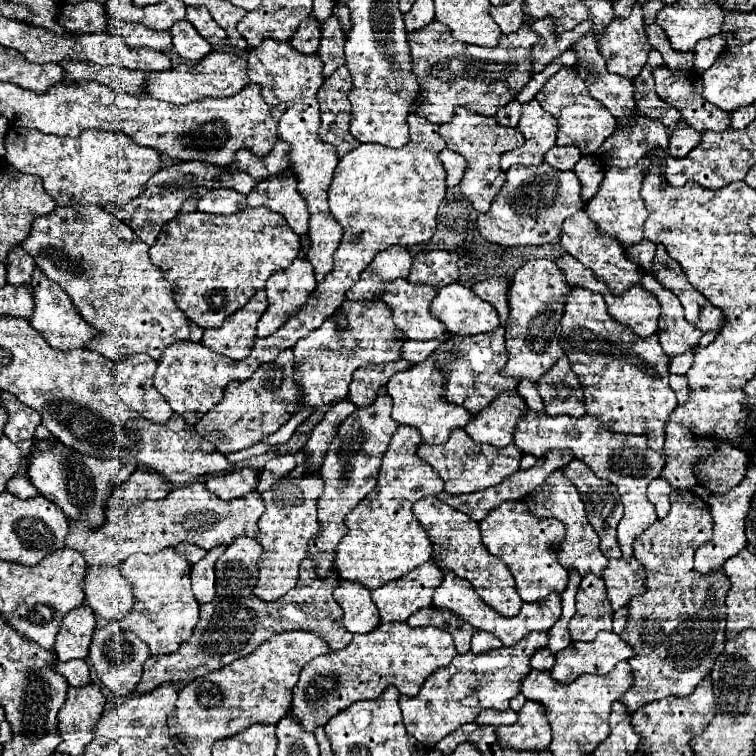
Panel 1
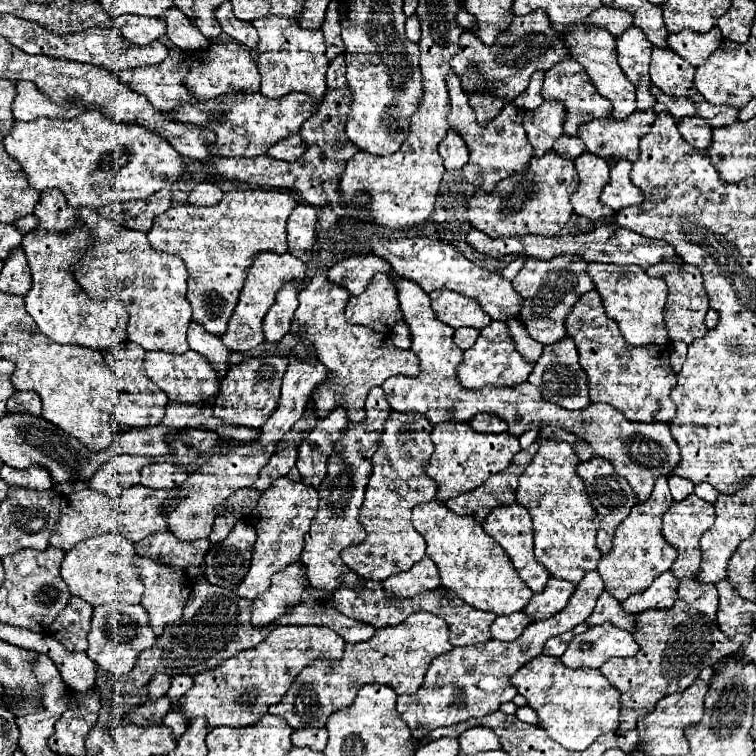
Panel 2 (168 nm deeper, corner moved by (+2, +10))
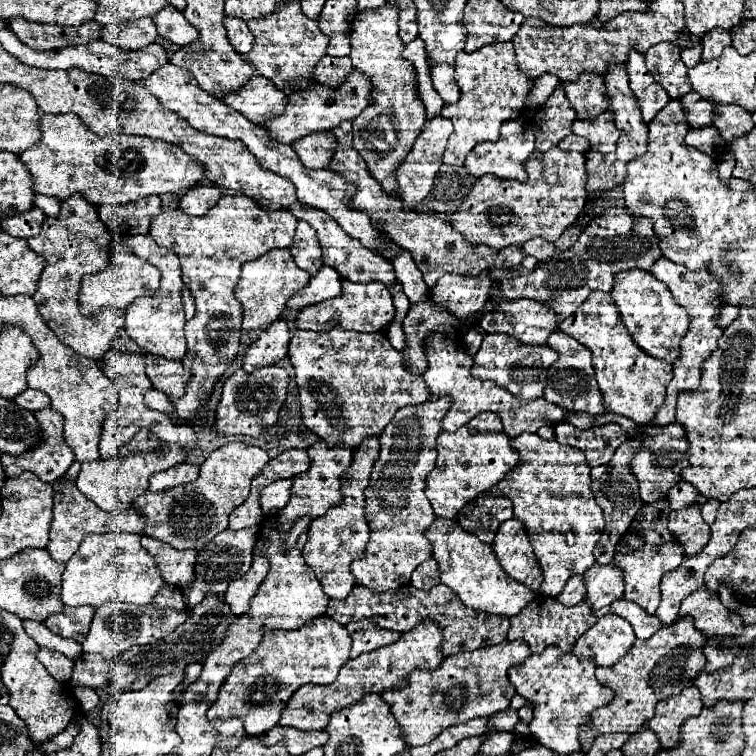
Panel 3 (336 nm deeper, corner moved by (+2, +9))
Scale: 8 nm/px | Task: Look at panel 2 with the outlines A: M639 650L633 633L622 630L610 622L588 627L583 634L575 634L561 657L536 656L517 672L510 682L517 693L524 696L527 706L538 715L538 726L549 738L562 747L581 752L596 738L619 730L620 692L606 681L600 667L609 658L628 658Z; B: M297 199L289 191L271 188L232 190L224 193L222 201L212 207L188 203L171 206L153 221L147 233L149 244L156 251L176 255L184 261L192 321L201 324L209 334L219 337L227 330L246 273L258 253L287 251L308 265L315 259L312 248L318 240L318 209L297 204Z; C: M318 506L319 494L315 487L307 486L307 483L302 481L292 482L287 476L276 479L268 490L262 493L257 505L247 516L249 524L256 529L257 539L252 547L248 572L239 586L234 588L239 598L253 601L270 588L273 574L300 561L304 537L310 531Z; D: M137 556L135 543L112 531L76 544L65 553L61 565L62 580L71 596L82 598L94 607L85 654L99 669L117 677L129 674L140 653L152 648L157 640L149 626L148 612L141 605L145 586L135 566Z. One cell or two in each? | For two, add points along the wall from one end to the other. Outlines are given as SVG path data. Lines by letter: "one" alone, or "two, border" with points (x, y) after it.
A: two, border (561, 657), (560, 660), (568, 667), (595, 667), (598, 669)
B: two, border (297, 204), (290, 211), (287, 221), (287, 250)
C: one
D: two, border (140, 604), (115, 601), (102, 603), (94, 607)

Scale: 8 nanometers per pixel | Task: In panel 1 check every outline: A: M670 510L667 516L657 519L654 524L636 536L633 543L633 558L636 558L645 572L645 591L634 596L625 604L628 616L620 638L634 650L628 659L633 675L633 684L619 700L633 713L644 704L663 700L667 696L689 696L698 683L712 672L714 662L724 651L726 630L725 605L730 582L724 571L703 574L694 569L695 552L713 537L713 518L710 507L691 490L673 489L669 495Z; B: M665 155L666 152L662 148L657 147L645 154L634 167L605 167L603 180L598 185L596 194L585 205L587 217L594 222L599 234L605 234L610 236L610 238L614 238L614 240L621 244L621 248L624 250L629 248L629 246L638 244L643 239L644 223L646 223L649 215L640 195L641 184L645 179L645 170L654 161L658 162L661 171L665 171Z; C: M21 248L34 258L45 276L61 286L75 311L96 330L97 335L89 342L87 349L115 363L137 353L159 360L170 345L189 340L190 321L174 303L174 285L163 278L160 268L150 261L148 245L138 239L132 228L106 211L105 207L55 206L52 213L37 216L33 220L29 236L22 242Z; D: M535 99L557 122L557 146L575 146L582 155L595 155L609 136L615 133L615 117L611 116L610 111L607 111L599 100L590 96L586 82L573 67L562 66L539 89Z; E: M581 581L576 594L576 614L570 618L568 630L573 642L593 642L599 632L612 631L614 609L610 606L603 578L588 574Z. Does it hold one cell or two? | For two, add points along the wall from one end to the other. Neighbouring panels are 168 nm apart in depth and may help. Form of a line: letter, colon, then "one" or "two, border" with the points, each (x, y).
A: one
B: one
C: one
D: one
E: one

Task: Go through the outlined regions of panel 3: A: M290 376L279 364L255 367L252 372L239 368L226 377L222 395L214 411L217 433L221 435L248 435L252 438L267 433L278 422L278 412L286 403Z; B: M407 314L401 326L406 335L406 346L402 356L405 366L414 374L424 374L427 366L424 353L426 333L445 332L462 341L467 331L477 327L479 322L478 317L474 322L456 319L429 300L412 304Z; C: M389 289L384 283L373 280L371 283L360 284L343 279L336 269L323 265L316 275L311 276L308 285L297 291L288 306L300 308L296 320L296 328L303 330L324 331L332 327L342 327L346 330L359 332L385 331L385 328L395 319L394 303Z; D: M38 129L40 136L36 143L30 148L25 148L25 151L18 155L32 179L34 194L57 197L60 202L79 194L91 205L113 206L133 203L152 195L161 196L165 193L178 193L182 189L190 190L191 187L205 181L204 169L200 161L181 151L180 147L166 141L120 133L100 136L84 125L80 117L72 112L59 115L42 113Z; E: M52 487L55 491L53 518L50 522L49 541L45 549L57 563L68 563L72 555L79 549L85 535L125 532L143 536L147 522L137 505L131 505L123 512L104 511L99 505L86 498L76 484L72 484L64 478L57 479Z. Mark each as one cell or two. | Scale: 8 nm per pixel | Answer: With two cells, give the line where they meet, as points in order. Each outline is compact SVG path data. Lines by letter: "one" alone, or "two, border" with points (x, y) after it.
A: one
B: one
C: two, border (344, 279), (342, 281), (342, 293), (338, 297), (327, 298), (318, 303), (300, 308)
D: one
E: one

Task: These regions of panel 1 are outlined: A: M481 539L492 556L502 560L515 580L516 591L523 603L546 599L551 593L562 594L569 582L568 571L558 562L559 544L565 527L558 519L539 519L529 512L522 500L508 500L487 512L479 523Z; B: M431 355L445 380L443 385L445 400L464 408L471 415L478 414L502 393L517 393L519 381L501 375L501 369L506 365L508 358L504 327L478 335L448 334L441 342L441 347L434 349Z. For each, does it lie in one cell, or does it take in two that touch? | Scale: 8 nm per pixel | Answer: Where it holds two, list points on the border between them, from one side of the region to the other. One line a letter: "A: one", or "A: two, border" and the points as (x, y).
A: one
B: one

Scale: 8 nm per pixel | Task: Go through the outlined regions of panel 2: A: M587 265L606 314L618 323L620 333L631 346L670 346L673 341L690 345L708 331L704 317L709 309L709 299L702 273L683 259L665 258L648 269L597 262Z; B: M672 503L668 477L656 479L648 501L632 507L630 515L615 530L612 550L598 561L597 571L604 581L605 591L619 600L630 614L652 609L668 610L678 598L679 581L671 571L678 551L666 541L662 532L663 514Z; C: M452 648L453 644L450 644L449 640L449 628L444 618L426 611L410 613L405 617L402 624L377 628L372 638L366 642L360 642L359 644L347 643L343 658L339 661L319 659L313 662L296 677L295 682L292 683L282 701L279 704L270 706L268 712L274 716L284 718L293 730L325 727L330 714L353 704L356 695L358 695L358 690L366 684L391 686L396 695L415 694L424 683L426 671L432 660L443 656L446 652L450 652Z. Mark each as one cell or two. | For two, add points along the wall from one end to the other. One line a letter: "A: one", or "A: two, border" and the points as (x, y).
A: two, border (645, 269), (649, 275), (665, 281), (668, 292), (664, 321), (668, 337), (672, 341)
B: two, border (670, 570), (663, 571), (646, 588), (629, 595), (623, 603)
C: one

